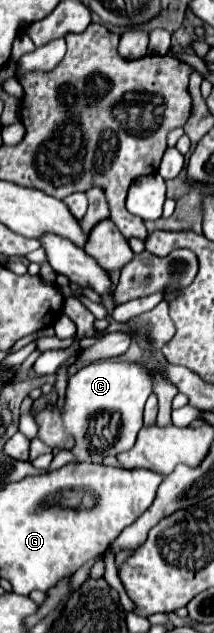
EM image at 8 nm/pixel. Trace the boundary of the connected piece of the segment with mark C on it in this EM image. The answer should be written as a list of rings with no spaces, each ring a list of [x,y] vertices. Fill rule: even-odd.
[[[97,360],[87,364],[73,376],[69,376],[61,418],[67,436],[75,440],[71,448],[75,458],[79,462],[87,462],[91,454],[91,462],[101,462],[101,458],[105,456],[117,456],[119,452],[129,450],[135,444],[137,432],[143,428],[143,406],[151,392],[153,392],[151,374],[133,362]],[[121,422],[123,422],[123,438],[121,438]]]

